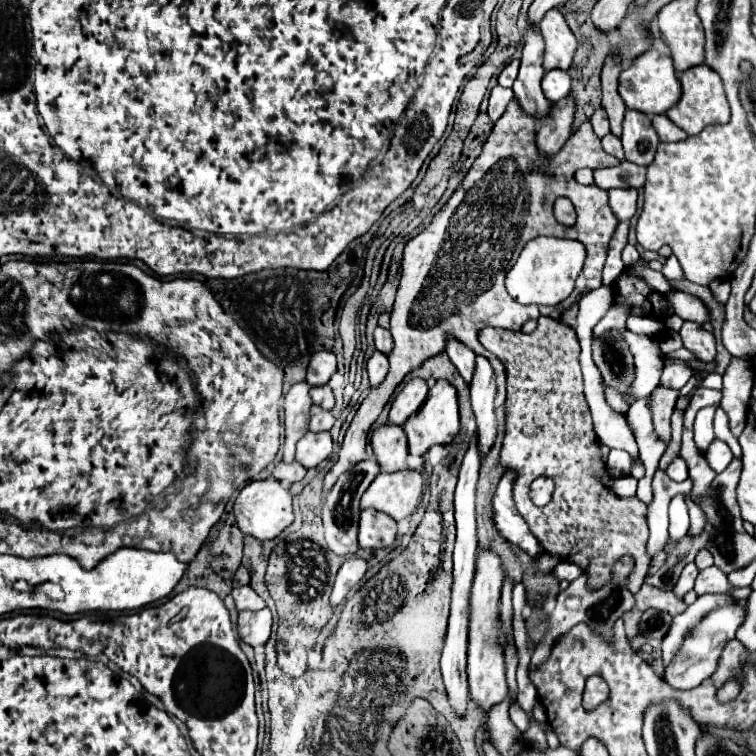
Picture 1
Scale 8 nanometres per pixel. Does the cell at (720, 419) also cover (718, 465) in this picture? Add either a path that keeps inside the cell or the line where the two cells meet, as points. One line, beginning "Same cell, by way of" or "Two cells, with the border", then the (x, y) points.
Two cells, with the border (716, 439), (726, 442), (735, 457)

